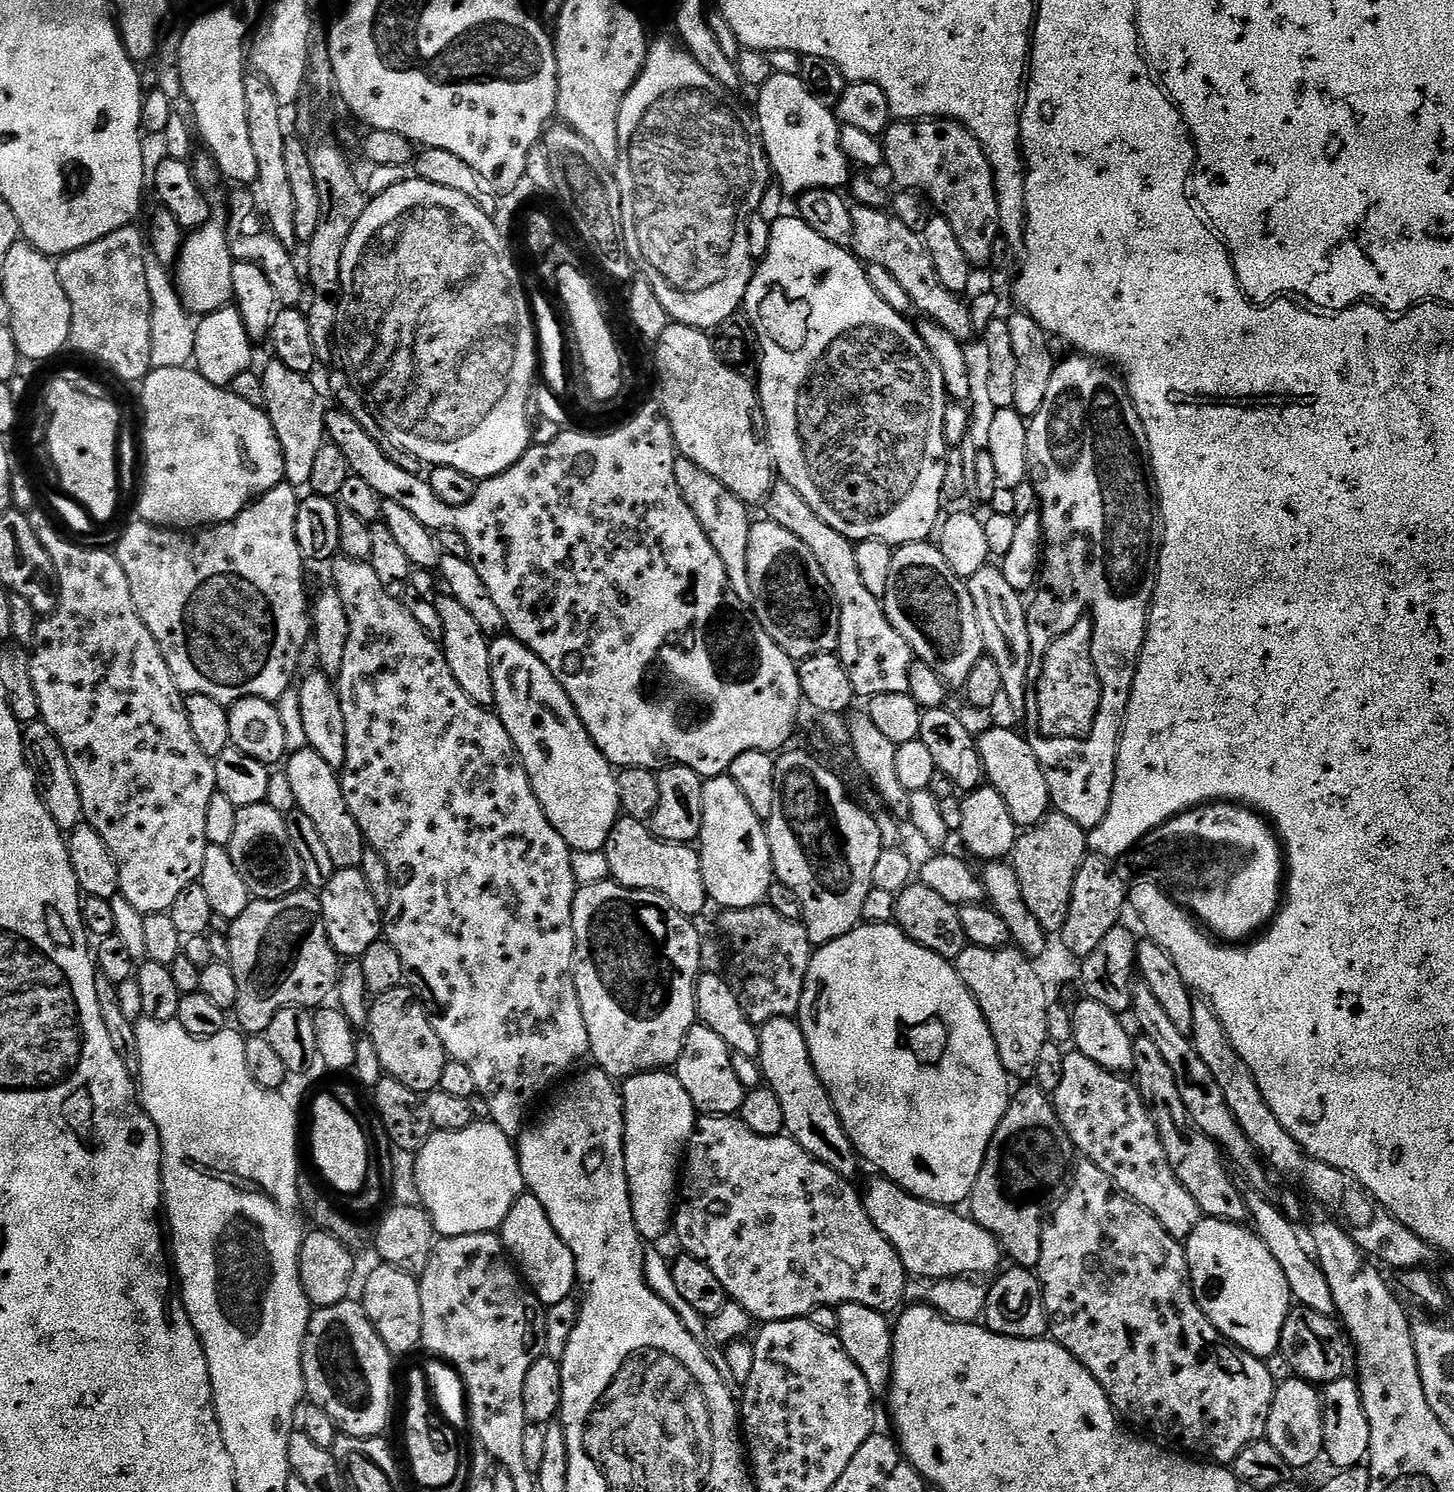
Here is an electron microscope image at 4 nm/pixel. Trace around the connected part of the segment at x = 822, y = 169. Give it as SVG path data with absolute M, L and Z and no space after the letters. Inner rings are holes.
M775 73L760 89L754 116L768 155L769 169L780 179L780 188L792 198L801 193L829 188L840 190L849 183L850 165L840 148L840 124L829 105L818 102L799 76Z

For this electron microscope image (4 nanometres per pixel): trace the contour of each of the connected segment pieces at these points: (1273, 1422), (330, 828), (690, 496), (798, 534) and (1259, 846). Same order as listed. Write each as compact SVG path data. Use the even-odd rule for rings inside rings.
M1299 1378L1280 1380L1268 1415L1266 1439L1288 1463L1289 1469L1308 1468L1324 1451L1324 1411L1317 1385Z
M306 747L291 753L282 770L286 778L290 778L297 809L306 814L310 822L314 822L326 851L330 853L330 862L334 862L337 870L359 868L366 851L366 841L354 814L350 814L350 806L346 806L337 769L332 768L330 762L326 762L320 755L314 754L312 748Z
M677 459L674 466L674 478L678 478L678 490L686 506L694 510L706 538L710 538L710 546L714 546L718 558L722 558L722 566L726 566L729 588L734 594L738 594L738 598L745 606L751 605L752 595L750 594L750 574L746 566L746 550L750 546L750 530L754 520L753 517L748 517L749 505L742 503L733 492L726 490L726 486L722 486L722 482L718 482L716 478L706 474L706 470L694 466L694 462L689 460Z
M776 482L776 485L771 485L766 507L767 519L782 526L782 530L790 530L790 534L794 534L794 538L798 538L810 554L814 554L818 566L822 566L822 574L826 574L836 612L840 616L838 655L842 666L846 666L846 674L850 674L850 686L854 686L857 697L907 692L908 671L914 659L912 648L888 621L881 597L870 594L870 590L862 586L858 562L854 559L856 550L853 541L822 522L822 518L818 518L818 514L814 514L814 510L804 501L802 494L798 494L798 490L789 484Z
M1220 802L1189 808L1186 813L1173 816L1158 832L1161 837L1198 835L1204 836L1204 839L1220 840L1221 843L1243 841L1239 846L1248 852L1250 857L1248 868L1240 872L1237 880L1231 880L1231 885L1227 889L1228 896L1215 901L1216 908L1204 906L1198 912L1199 917L1207 917L1205 929L1211 935L1219 937L1226 944L1240 944L1269 925L1272 917L1276 915L1282 899L1282 881L1286 876L1286 865L1282 859L1278 837L1266 823L1265 817L1234 803L1227 805L1228 810L1224 808L1225 805Z

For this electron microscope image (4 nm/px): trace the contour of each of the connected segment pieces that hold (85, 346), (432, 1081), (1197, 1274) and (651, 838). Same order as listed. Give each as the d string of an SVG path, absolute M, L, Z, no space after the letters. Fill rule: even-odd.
M136 226L119 228L114 234L106 234L106 238L98 238L98 242L90 242L90 246L82 246L78 250L68 252L55 261L56 273L62 282L62 290L66 290L66 298L70 298L72 321L68 335L71 347L76 347L84 356L105 364L120 380L143 381L152 371L150 362L150 286L146 282L146 236Z
M401 986L386 990L386 994L375 997L368 1009L367 1035L377 1050L383 1071L392 1076L402 1086L421 1094L435 1092L442 1082L442 1070L450 1059L448 1051L442 1046L442 1038L434 1034L428 1013L417 1000L411 988Z
M1202 1218L1188 1235L1186 1251L1192 1293L1202 1314L1206 1314L1206 1318L1218 1329L1220 1335L1240 1351L1247 1352L1249 1356L1275 1357L1280 1351L1282 1326L1294 1307L1294 1301L1290 1286L1286 1282L1286 1274L1282 1274L1282 1266L1274 1262L1274 1254L1266 1250L1266 1242L1262 1242L1262 1238L1258 1238L1255 1231L1244 1224Z
M629 816L617 819L602 851L610 862L611 879L623 888L656 892L662 898L666 898L666 902L670 902L674 910L689 918L696 918L703 910L704 904L709 903L708 891L702 878L699 851L687 844L671 844L660 840L645 821Z

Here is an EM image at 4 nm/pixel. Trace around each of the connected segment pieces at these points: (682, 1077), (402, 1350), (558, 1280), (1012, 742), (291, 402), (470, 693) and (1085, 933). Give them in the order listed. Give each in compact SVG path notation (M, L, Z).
M693 1024L686 1034L682 1054L674 1065L674 1075L682 1082L682 1090L690 1094L690 1102L694 1102L697 1113L710 1116L736 1116L739 1113L746 1090L734 1075L732 1052L726 1042L704 1024Z
M377 1263L377 1268L364 1280L364 1312L370 1318L378 1338L388 1347L393 1357L400 1358L407 1352L421 1347L422 1338L422 1294L420 1281L409 1272L391 1268L388 1264Z
M525 1194L518 1197L514 1206L510 1206L510 1214L506 1214L504 1225L498 1229L498 1235L504 1241L505 1253L514 1261L515 1267L526 1281L527 1287L541 1305L557 1304L569 1299L577 1291L574 1256L570 1254L570 1248L566 1246L566 1242L562 1242L562 1238L558 1238L558 1232L554 1230L554 1226L550 1226L550 1220L546 1218L546 1212L542 1210L542 1202L538 1202L536 1196Z
M986 728L984 733L979 733L976 748L984 763L987 783L998 790L998 794L1002 794L1002 802L1006 802L1010 818L1014 818L1017 829L1035 828L1050 811L1046 774L1042 774L1042 766L1038 766L1034 750L1021 733L1019 736L1018 731L1013 729Z
M272 360L263 370L263 390L266 395L264 409L271 418L279 444L283 450L284 478L295 489L307 487L315 455L326 440L325 411L321 410L318 394L309 377L290 370L284 363Z
M447 594L441 596L439 599L435 599L433 605L438 612L440 622L442 622L440 645L446 658L446 664L450 669L450 674L453 674L455 682L462 688L463 693L476 705L487 708L493 707L496 695L493 690L489 639L484 635L474 618L459 605L457 599Z
M1090 854L1082 862L1082 866L1078 866L1078 874L1074 878L1070 911L1058 938L1079 960L1093 953L1095 947L1106 938L1106 934L1121 923L1120 916L1123 908L1126 908L1126 888L1120 885L1119 878L1112 873L1108 864L1111 863L1105 857Z

